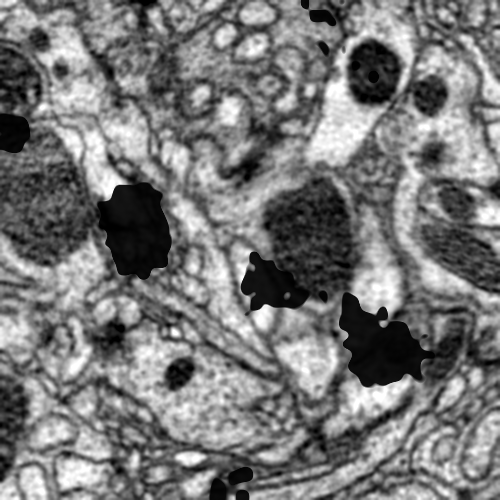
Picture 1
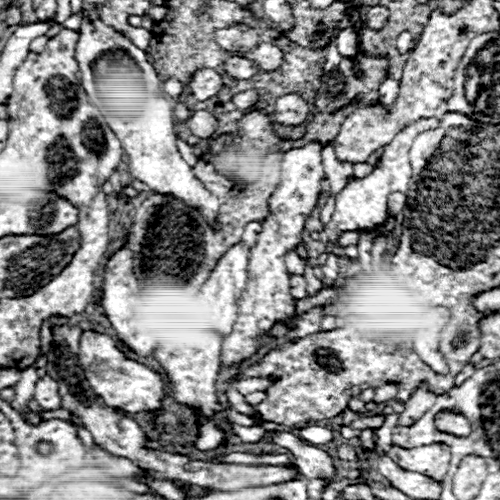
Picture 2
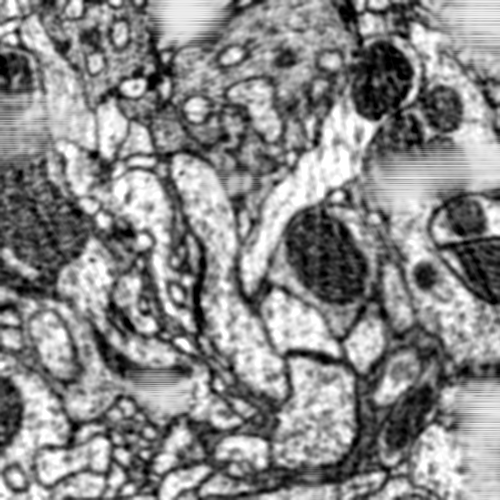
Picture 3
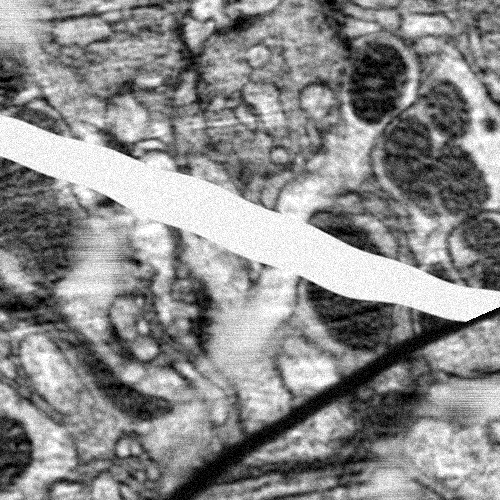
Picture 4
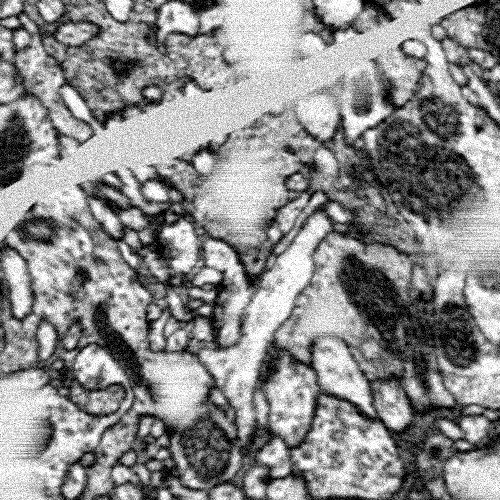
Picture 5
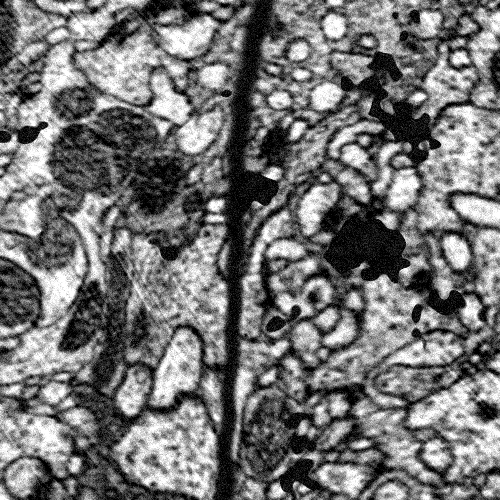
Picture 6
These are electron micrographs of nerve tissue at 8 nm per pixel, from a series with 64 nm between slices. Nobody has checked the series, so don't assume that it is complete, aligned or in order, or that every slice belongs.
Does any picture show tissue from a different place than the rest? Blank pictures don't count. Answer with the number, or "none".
none

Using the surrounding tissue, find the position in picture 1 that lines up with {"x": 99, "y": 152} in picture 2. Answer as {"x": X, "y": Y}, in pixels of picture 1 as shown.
{"x": 395, "y": 144}

